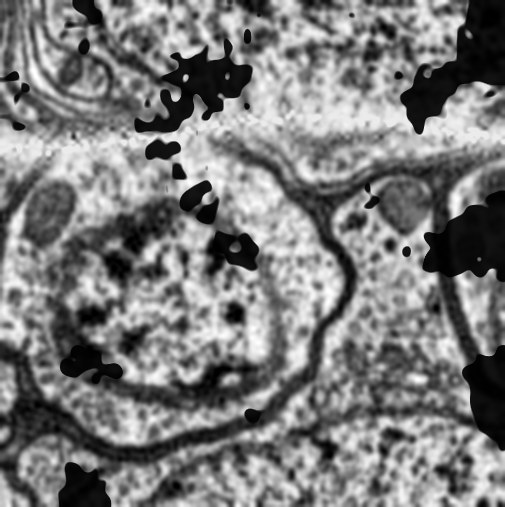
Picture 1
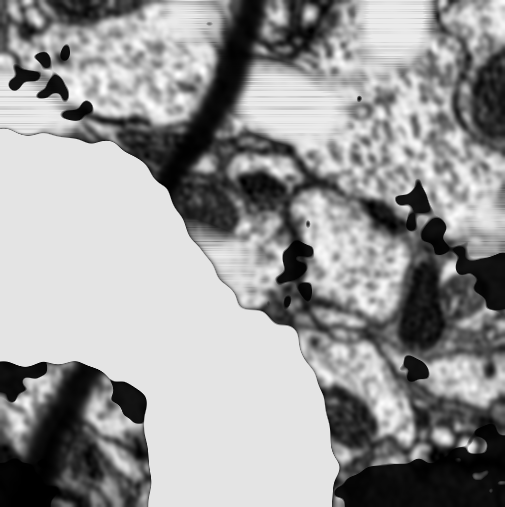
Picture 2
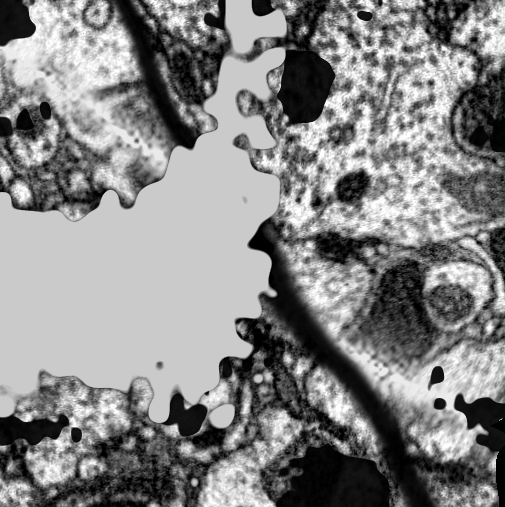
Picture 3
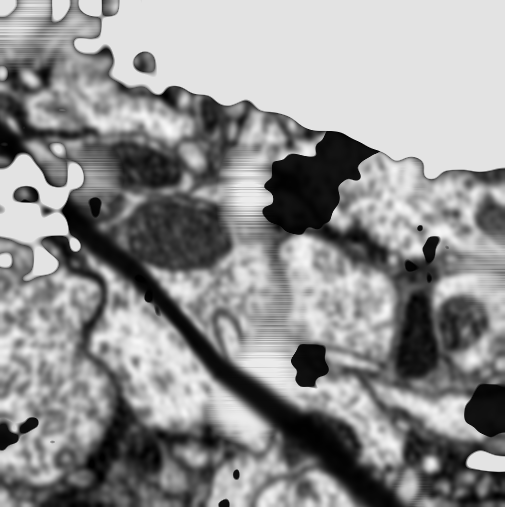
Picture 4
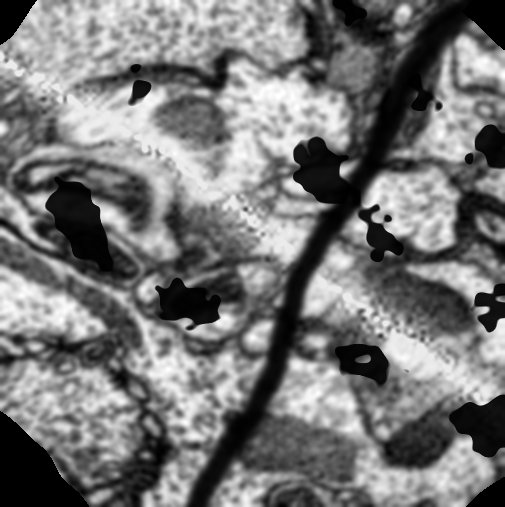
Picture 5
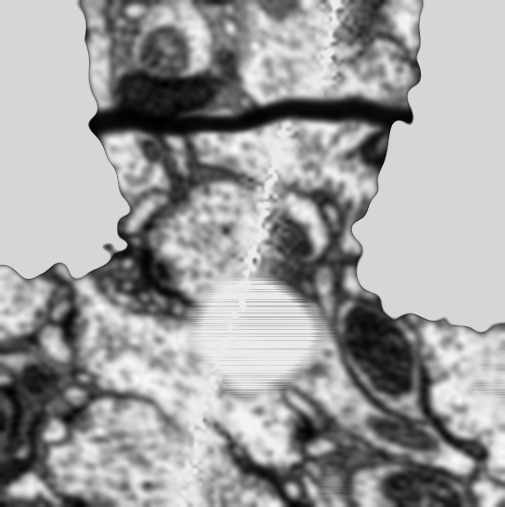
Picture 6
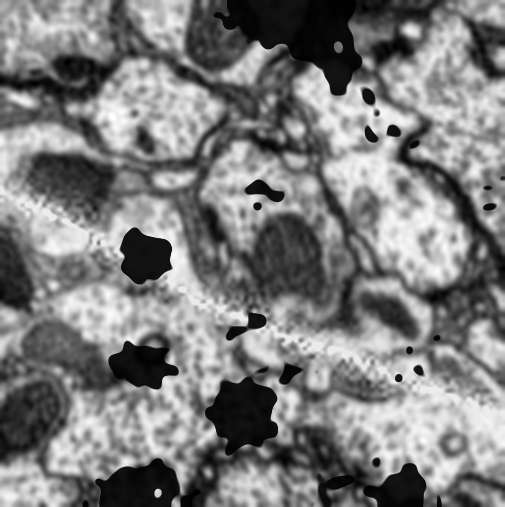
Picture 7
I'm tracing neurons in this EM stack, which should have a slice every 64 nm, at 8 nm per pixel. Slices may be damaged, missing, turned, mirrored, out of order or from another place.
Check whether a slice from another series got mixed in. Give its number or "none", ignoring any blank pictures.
1

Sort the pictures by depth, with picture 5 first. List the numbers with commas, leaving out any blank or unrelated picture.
5, 7, 3, 6, 2, 4

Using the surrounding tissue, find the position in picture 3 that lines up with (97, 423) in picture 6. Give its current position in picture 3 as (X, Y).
(100, 434)

